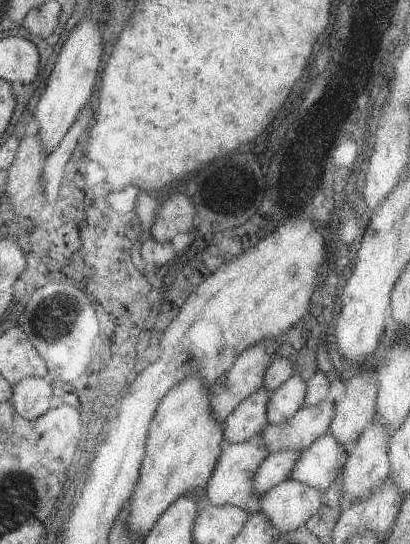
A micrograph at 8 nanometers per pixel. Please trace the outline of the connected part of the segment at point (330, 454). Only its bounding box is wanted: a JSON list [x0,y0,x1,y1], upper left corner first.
[288,434,348,494]

